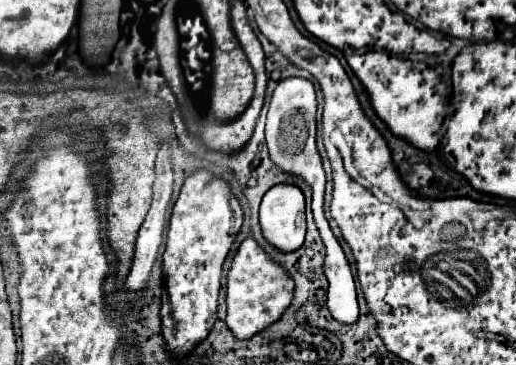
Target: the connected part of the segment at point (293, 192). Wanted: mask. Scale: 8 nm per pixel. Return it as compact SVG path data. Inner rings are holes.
M295 184L273 186L259 210L263 236L283 252L297 250L305 240L305 196Z

